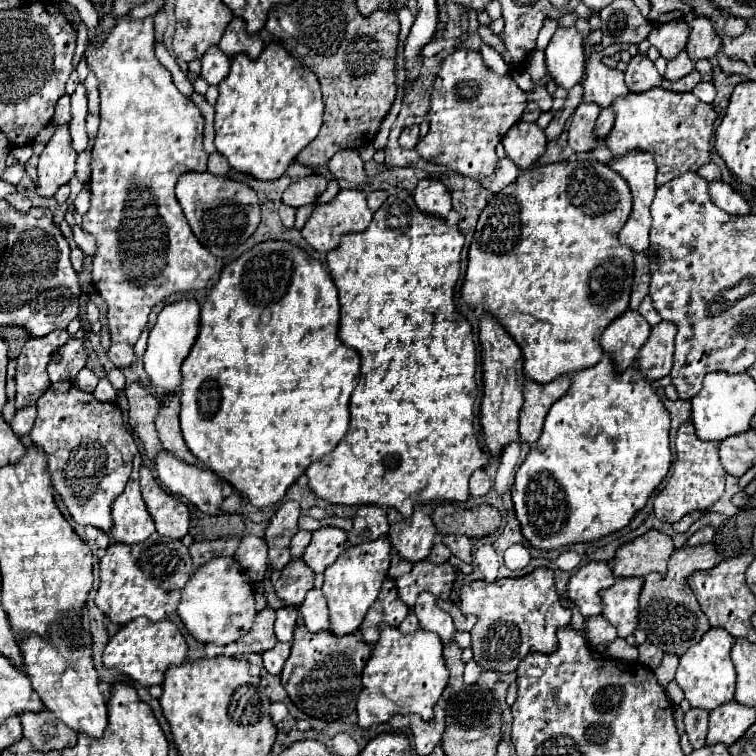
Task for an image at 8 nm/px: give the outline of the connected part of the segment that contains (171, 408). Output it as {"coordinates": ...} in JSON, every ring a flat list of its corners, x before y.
{"coordinates":[[171,396,165,400,155,424,157,424,159,440,163,442,165,450,173,452,175,458,179,458,187,464,199,464,197,458,187,448,183,434,181,434,181,428,179,428,179,398,177,396]]}

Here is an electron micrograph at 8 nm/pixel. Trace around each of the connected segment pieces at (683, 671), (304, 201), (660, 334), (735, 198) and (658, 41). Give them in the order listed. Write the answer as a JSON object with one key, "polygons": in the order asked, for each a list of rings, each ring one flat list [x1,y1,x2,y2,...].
{"polygons":[[[709,628,705,636,693,644,681,658,675,674,675,682,679,688,685,692,685,698,689,700,691,706,713,710,719,704,725,704,733,700,733,690,735,690,735,668,729,658,729,650,733,646,735,638,723,630,723,628]],[[311,174,305,176,297,182,293,182,285,192,283,192,283,204,299,208,299,206,307,206,307,204,315,204,317,198,323,194,323,190,327,188,327,178,321,174]],[[667,320,651,328,651,334,639,352,639,368,649,380,659,380,671,372,675,332,677,326]],[[721,180,709,184,709,194,711,194,711,200,729,214,749,214,751,212,751,206,743,200,743,196]],[[673,20,669,24,657,24,653,26,649,34,649,44,659,50,659,54,667,60,675,58,681,50,685,50,689,36,689,28,683,20]]]}

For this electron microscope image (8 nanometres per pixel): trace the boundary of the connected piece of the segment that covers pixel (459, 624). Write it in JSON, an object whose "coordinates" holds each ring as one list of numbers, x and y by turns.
{"coordinates":[[453,606,453,608,449,610,449,614,453,616,455,628,457,628,457,630,461,630,461,632,469,632,469,630,473,628,473,624,475,624,475,616,463,616,463,614,461,614,461,610,459,610,457,606]]}

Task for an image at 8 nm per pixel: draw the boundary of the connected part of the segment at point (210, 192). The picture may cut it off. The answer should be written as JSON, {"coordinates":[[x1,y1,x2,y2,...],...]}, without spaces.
{"coordinates":[[185,172,177,180,175,190,193,234,217,258,231,256,231,252,255,232,261,220,261,206,255,190,249,184,227,176,215,176,211,172]]}

